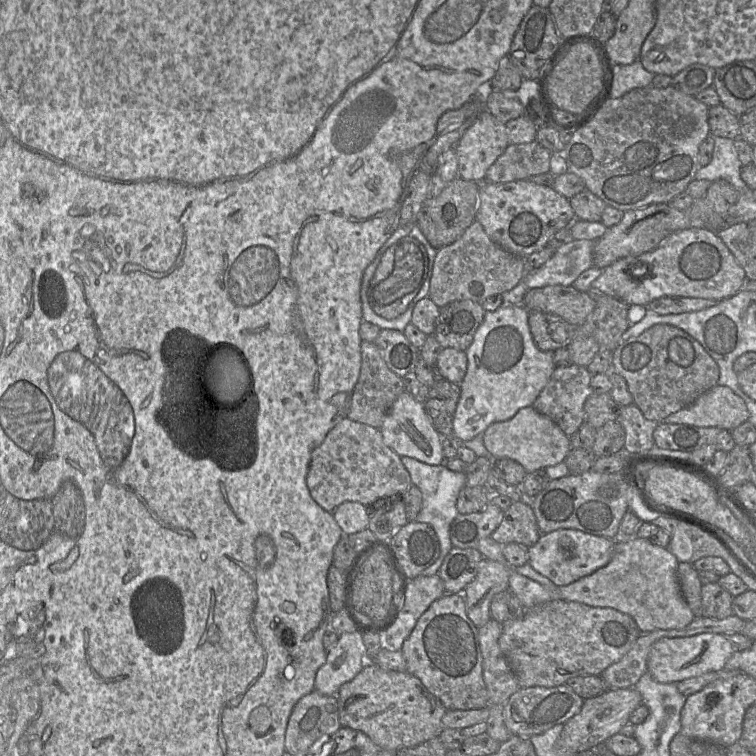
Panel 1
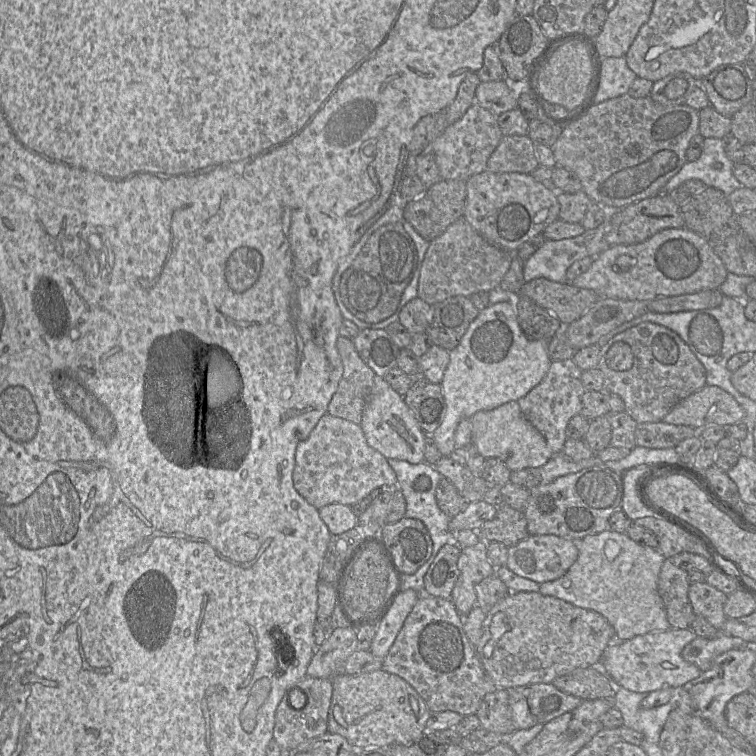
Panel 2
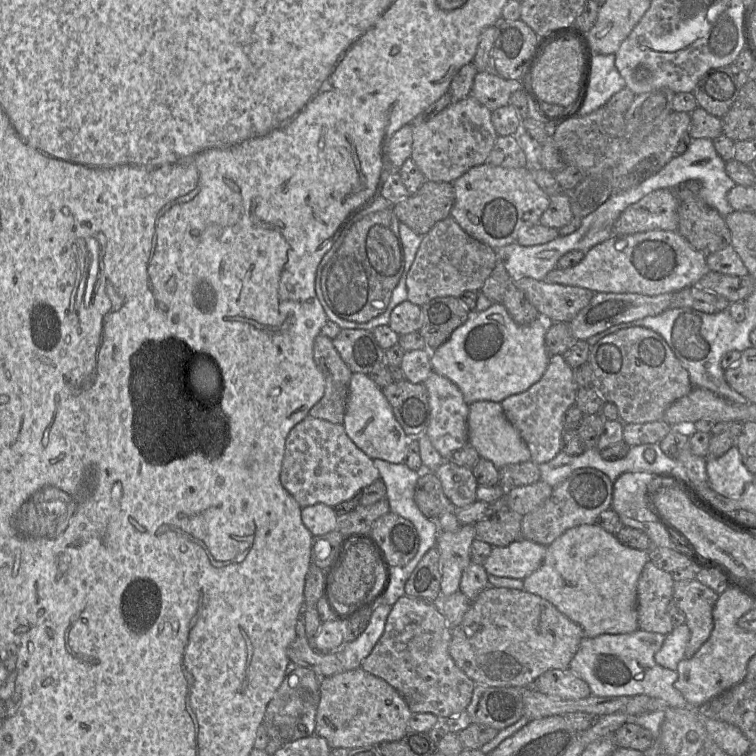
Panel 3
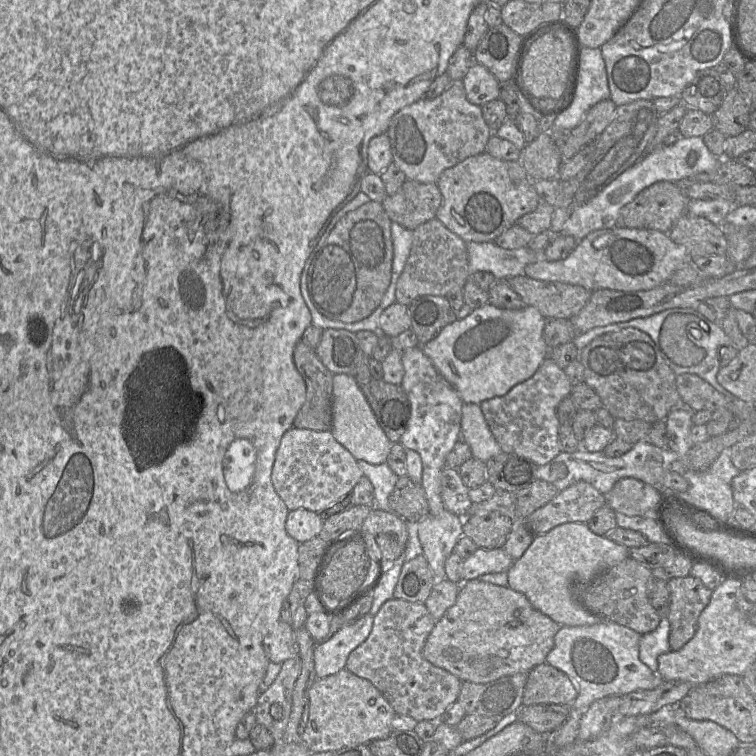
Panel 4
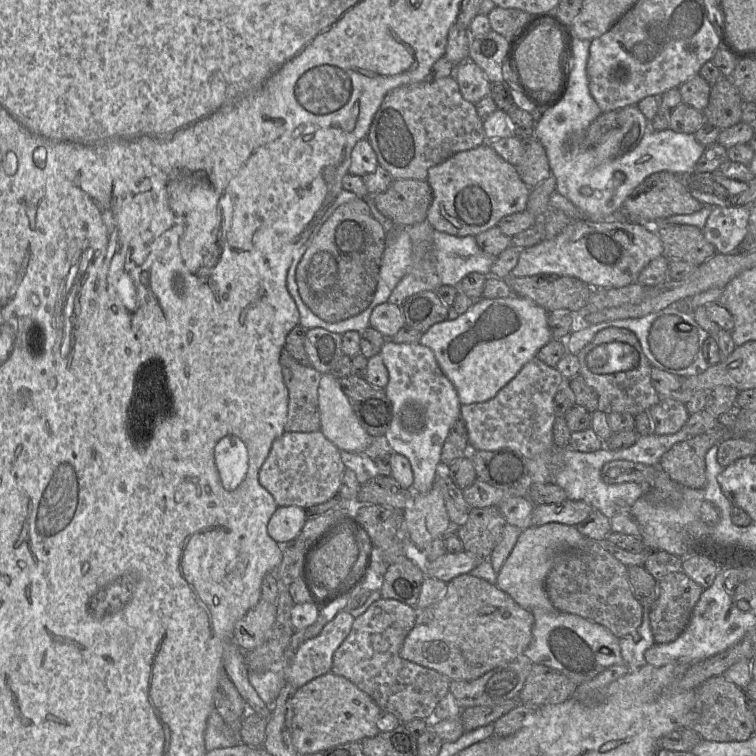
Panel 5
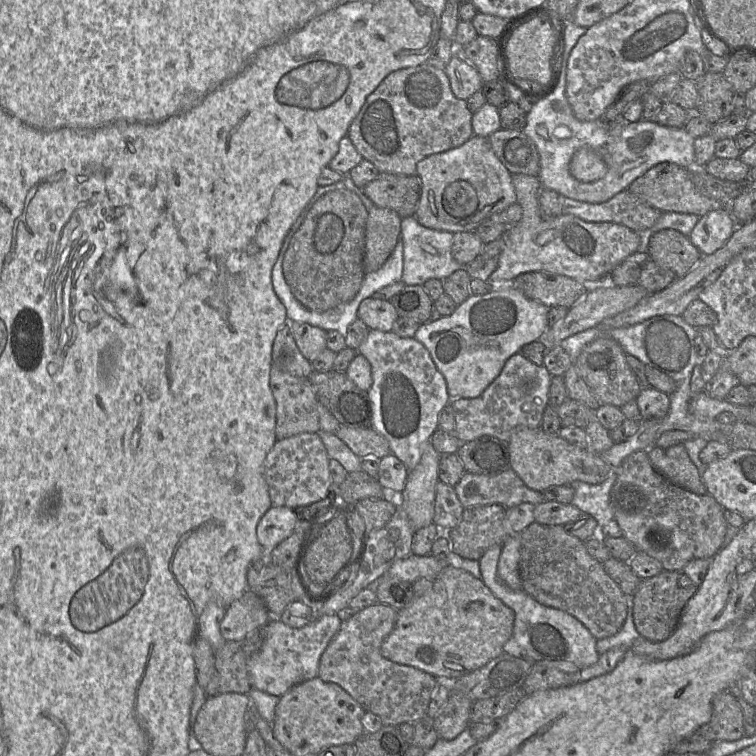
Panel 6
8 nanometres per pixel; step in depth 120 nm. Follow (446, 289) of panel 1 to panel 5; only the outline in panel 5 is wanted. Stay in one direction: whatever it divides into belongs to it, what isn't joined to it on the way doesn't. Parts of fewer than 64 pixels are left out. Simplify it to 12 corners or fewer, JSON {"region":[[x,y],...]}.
{"region":[[434,227],[405,228],[411,265],[388,299],[399,307],[442,285],[434,257]]}

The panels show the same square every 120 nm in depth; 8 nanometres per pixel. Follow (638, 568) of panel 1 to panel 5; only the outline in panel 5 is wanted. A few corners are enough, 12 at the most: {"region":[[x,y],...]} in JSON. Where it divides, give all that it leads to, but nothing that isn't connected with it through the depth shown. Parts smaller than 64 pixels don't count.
{"region":[[575,526],[522,530],[495,585],[521,607],[557,612],[553,556],[591,545]]}

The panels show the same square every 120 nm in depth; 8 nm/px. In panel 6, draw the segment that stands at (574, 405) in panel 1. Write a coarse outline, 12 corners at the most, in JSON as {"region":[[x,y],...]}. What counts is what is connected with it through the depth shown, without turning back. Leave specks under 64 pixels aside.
{"region":[[521,353],[476,398],[452,399],[454,436],[508,442],[539,428],[552,376]]}

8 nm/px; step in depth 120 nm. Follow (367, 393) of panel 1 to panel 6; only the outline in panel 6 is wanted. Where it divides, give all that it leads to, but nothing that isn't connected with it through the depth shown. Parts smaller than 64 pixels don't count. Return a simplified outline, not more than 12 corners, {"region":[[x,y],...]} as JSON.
{"region":[[272,367],[276,439],[320,430],[308,377]]}

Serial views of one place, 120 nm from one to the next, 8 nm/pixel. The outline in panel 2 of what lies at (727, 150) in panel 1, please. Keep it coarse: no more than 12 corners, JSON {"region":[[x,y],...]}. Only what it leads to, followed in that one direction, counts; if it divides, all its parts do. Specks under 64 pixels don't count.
{"region":[[704,138],[659,194],[690,179],[729,195],[743,187],[720,138]]}

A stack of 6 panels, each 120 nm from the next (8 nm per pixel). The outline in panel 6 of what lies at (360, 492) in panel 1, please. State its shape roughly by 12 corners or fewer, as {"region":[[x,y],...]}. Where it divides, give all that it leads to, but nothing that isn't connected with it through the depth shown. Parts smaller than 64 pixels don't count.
{"region":[[318,433],[277,440],[263,463],[273,506],[332,495]]}

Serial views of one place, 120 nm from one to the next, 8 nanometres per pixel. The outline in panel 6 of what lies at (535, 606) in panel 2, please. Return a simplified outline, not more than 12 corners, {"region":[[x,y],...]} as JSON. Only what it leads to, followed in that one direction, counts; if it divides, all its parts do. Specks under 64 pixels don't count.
{"region":[[450,562],[397,611],[392,662],[455,681],[503,653],[513,610]]}

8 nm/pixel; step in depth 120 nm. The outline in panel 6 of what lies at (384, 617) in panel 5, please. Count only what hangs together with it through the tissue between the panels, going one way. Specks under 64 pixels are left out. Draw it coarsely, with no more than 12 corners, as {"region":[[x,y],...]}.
{"region":[[398,611],[343,619],[318,677],[384,725],[427,715],[438,678],[390,661]]}

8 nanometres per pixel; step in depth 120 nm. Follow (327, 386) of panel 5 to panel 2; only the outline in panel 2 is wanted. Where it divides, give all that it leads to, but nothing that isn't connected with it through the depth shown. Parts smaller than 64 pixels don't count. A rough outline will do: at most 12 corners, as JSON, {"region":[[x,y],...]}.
{"region":[[381,376],[360,427],[387,459],[424,462],[426,436]]}

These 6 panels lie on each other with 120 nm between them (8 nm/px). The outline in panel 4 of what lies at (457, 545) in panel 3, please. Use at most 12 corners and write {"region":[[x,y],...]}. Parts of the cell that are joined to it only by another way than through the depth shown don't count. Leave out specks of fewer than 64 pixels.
{"region":[[445,509],[417,522],[435,583],[463,535],[463,519]]}

